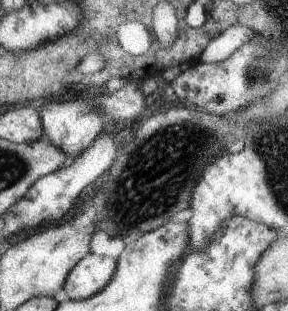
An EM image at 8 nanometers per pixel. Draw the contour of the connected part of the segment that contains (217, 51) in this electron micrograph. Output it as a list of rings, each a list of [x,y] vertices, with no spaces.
[[[233,25],[214,39],[202,53],[198,62],[205,64],[219,64],[228,60],[239,51],[247,42],[256,38],[256,32],[246,25]]]

